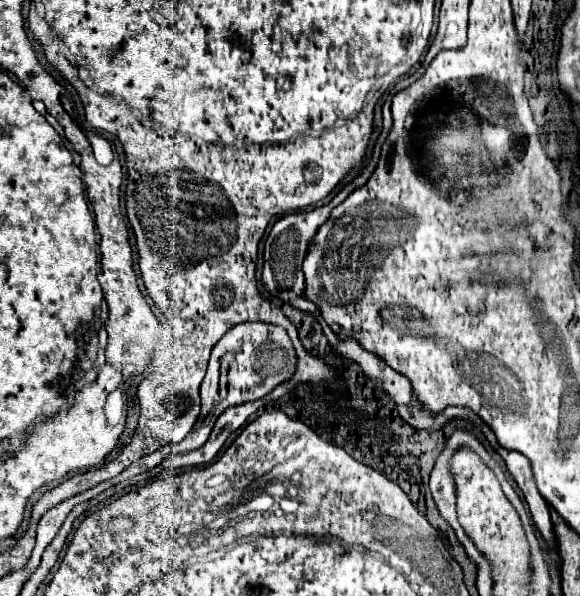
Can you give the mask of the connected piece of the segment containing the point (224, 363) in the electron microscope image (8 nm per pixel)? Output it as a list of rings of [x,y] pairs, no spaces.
[[[245,322],[233,326],[213,348],[205,380],[201,384],[201,416],[195,428],[185,436],[185,440],[175,446],[175,452],[197,450],[209,438],[215,420],[229,406],[245,404],[263,398],[277,384],[287,382],[297,372],[297,352],[291,338],[283,326],[267,322]]]

